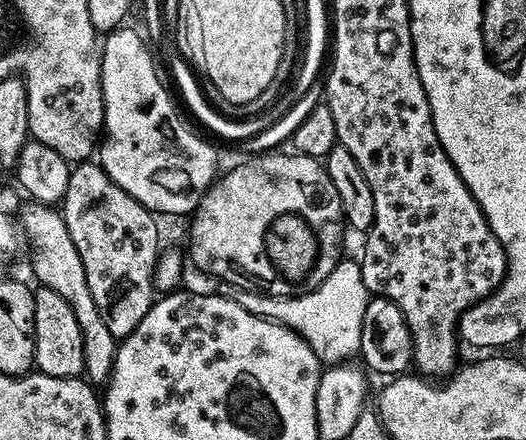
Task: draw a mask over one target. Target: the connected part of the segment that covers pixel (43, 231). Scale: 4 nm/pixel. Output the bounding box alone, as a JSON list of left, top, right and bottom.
[19,204,119,383]

